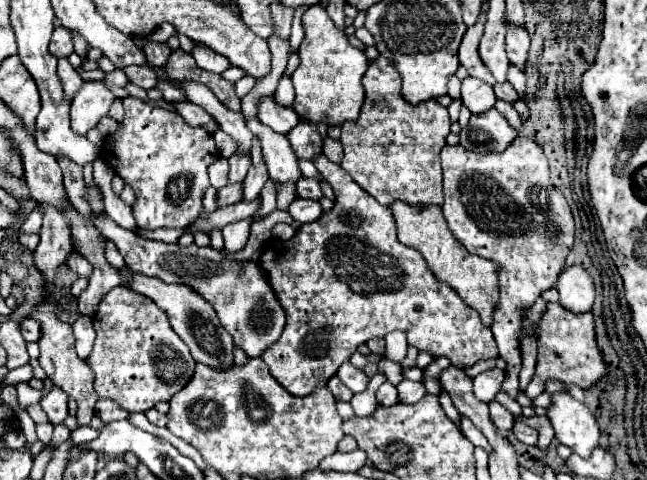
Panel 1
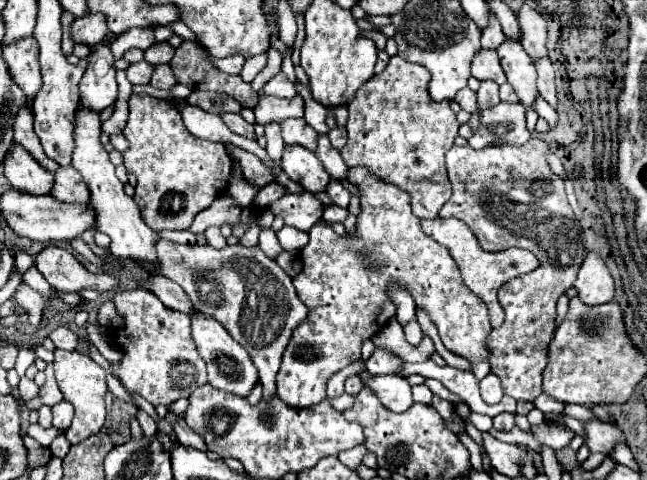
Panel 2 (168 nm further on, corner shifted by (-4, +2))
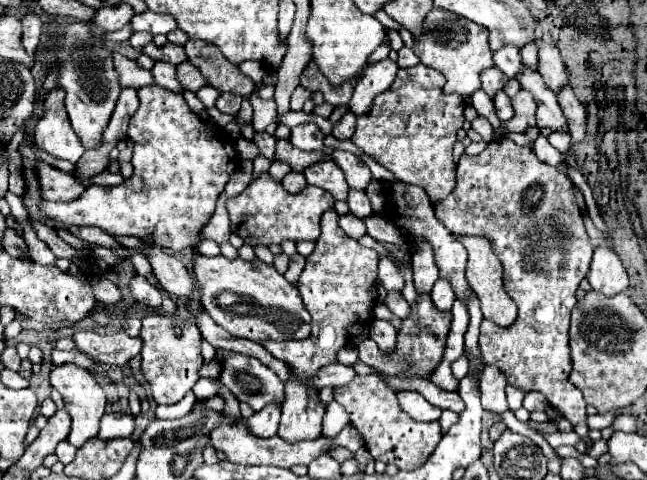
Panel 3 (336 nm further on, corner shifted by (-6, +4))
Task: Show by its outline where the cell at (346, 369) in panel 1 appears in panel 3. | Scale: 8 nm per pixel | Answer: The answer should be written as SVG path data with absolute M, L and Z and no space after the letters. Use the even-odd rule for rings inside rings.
M398 391L396 397L398 397L400 409L404 413L408 413L416 421L434 421L434 419L440 419L442 409L430 405L420 393L416 393L416 391Z

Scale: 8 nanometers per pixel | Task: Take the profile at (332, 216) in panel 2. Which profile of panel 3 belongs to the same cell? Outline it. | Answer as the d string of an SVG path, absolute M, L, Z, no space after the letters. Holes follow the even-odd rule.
M340 215L338 217L338 225L342 227L342 231L348 235L348 237L352 237L352 239L358 239L358 237L362 237L362 235L366 235L366 227L364 227L364 223L362 223L362 219L358 219L356 215Z

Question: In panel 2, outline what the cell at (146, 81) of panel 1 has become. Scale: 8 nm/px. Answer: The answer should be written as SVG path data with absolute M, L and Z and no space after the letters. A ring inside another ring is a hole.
M158 65L156 71L154 71L154 79L150 81L150 85L154 89L172 89L176 83L178 81L176 81L170 65Z

